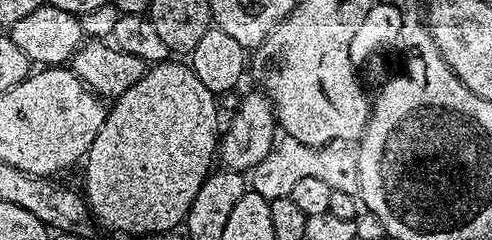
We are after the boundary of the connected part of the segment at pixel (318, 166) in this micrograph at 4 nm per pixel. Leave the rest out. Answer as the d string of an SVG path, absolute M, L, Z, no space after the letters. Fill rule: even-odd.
M283 136L274 146L270 154L262 159L258 166L250 173L251 190L266 197L268 202L276 199L289 198L295 182L303 178L319 178L330 187L332 191L349 194L357 199L358 216L369 214L368 206L359 200L361 183L358 181L358 161L355 152L344 145L329 145L326 147L312 147L303 145L297 138Z

